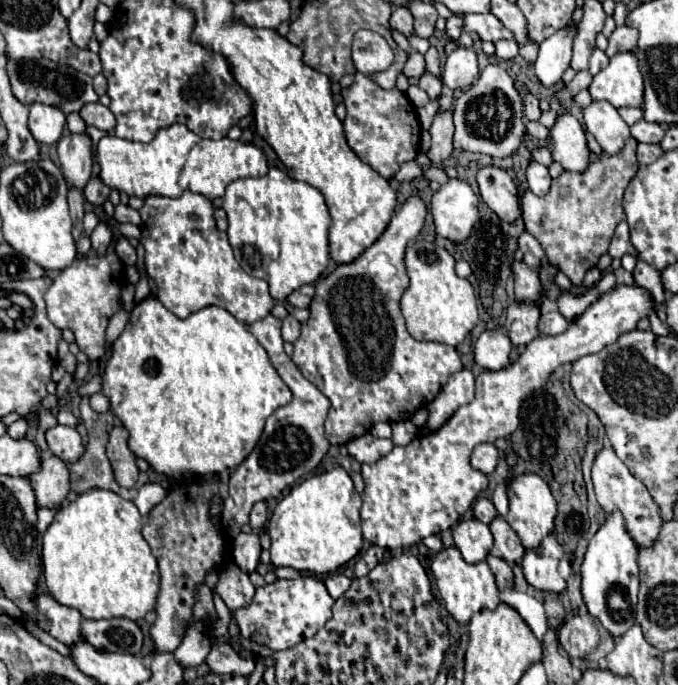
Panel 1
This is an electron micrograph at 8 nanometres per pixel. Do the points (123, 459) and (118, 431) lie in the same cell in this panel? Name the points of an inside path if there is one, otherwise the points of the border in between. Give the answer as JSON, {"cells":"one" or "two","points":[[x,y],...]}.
{"cells":"one","points":[[121,445]]}

